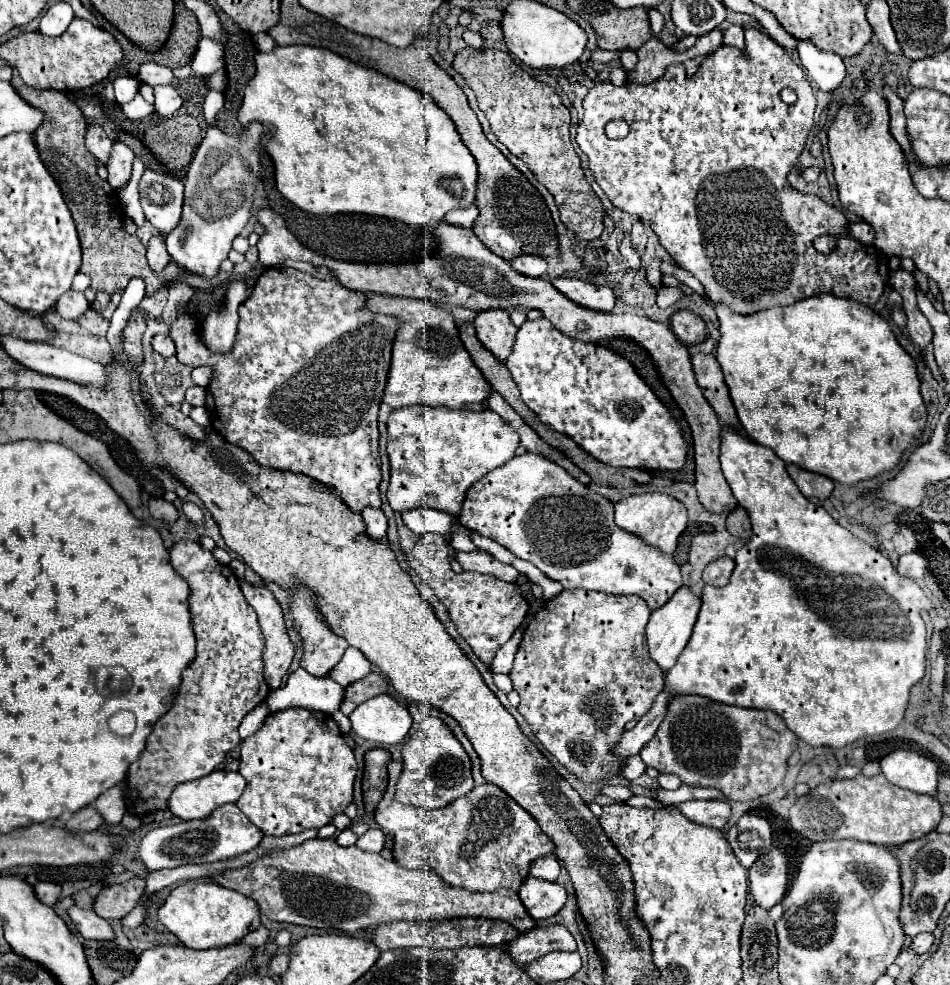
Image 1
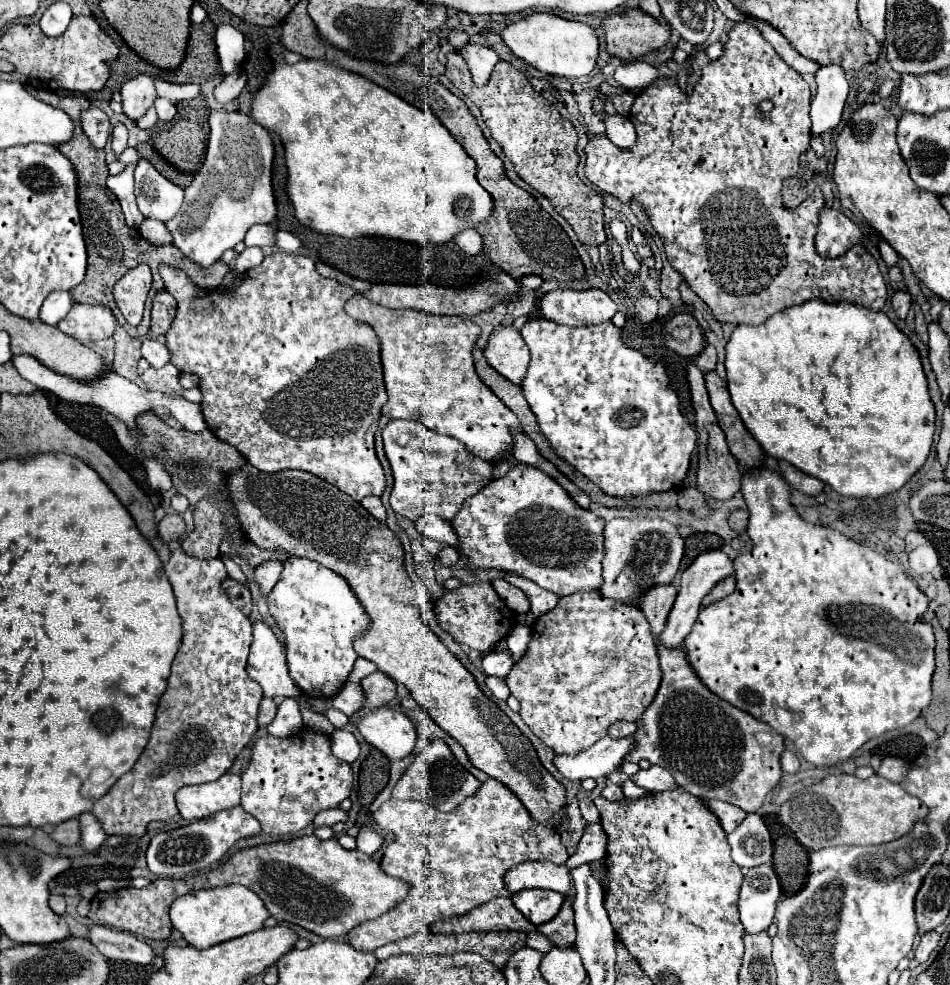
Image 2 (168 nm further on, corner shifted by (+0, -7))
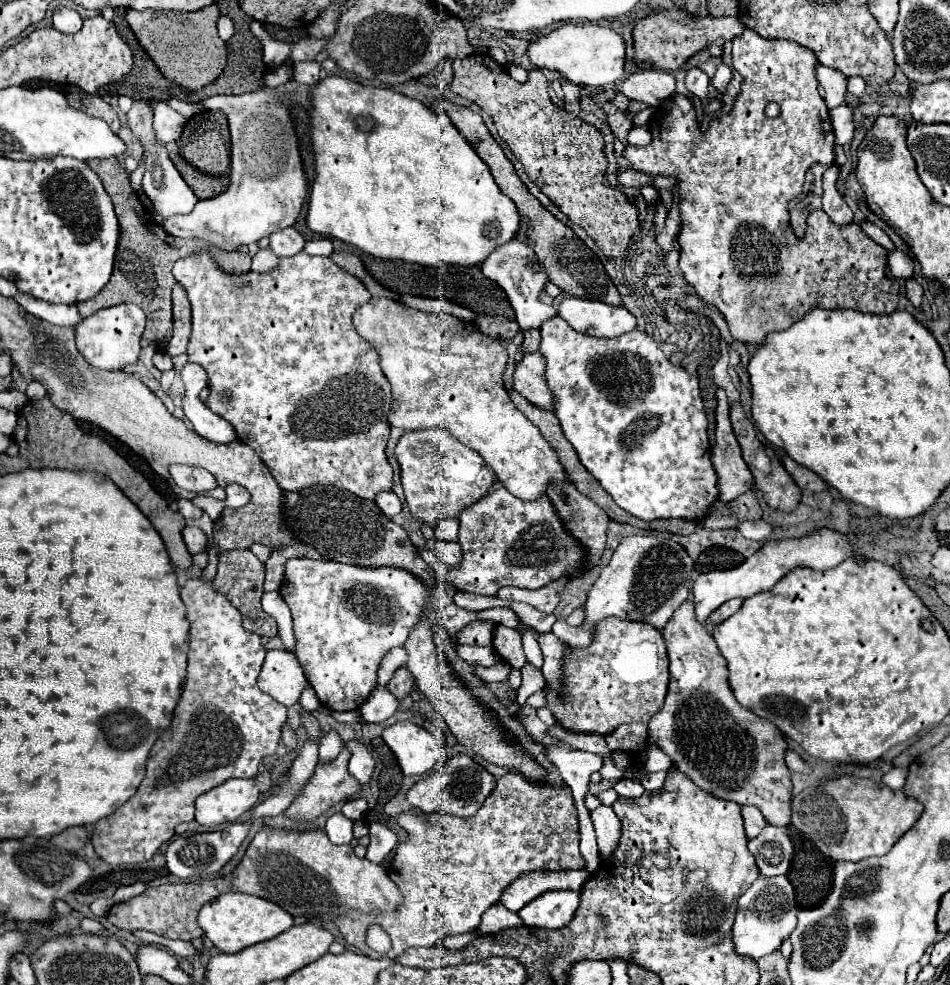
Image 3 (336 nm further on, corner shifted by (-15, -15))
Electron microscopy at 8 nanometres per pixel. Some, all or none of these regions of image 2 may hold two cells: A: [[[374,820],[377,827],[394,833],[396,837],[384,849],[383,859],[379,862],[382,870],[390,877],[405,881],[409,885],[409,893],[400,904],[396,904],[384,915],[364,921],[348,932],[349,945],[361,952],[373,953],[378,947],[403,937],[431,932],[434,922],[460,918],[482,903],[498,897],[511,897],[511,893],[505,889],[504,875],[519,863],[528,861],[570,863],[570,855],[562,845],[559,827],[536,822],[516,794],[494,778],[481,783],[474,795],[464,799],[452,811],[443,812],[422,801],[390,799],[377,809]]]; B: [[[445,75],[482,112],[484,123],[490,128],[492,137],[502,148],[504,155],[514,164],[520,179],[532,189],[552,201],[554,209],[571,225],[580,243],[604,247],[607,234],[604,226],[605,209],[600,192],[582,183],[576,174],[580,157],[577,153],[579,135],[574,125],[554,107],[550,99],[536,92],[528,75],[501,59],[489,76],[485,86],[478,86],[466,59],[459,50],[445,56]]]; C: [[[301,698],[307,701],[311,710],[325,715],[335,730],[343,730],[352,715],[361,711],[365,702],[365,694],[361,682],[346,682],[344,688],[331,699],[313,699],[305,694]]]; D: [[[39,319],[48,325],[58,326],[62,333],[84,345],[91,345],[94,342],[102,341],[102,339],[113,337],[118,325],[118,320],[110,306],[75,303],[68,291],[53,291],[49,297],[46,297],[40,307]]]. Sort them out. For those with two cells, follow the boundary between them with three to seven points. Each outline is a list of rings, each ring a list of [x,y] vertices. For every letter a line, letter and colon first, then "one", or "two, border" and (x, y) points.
A: one
B: one
C: two, border (322, 713), (328, 707), (334, 707), (349, 717)
D: two, border (75, 304), (67, 311), (57, 325)

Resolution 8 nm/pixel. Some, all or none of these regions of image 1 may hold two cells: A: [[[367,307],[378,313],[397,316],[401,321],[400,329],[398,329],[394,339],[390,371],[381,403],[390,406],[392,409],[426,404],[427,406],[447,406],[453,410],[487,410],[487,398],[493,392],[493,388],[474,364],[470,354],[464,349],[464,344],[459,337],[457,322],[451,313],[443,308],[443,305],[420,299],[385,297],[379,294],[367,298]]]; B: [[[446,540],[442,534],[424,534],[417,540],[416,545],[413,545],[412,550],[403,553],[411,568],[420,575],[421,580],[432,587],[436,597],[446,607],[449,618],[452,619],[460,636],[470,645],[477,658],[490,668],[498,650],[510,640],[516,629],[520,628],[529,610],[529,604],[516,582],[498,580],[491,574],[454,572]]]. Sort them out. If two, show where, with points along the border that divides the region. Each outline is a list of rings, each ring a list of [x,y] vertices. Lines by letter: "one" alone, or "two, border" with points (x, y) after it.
A: one
B: one

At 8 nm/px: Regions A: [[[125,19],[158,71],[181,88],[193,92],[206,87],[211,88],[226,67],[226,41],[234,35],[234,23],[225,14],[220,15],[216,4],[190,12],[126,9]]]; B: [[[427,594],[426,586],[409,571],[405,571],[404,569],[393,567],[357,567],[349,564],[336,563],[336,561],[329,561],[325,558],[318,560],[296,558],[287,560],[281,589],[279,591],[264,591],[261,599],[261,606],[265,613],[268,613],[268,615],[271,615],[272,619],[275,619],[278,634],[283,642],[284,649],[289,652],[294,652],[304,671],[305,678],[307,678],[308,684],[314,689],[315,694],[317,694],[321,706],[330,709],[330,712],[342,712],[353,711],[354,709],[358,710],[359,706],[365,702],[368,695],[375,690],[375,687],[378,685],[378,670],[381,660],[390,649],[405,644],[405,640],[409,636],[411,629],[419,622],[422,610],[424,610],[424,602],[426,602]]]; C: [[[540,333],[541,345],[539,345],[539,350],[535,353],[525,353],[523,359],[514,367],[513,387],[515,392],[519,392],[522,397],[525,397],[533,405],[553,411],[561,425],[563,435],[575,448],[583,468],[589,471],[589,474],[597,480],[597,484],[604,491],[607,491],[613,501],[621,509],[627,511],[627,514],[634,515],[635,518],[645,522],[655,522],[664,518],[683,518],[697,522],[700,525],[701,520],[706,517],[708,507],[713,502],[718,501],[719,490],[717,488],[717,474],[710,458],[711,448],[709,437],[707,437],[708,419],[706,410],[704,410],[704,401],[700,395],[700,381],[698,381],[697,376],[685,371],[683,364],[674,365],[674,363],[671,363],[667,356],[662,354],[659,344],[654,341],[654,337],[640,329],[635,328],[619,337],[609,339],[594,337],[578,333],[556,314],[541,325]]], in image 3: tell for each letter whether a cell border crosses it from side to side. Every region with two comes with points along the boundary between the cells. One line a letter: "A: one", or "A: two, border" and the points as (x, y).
A: two, border (220, 15), (216, 20), (216, 29), (218, 35), (225, 42)
B: two, border (280, 590), (280, 596), (288, 606), (291, 616), (294, 651)
C: two, border (539, 350), (545, 362), (544, 374), (546, 384), (551, 393), (552, 409)

